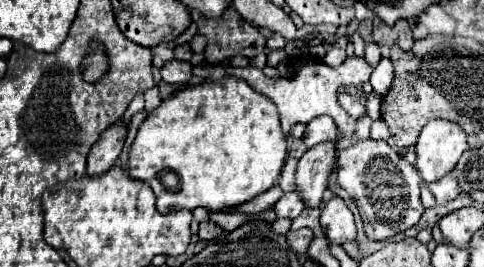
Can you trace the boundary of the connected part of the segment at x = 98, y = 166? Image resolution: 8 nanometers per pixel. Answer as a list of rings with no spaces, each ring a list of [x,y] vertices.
[[[117,121],[113,125],[109,125],[109,129],[105,129],[105,133],[101,133],[97,145],[93,145],[93,149],[89,151],[87,175],[105,173],[121,155],[125,137],[127,137],[127,123]]]

